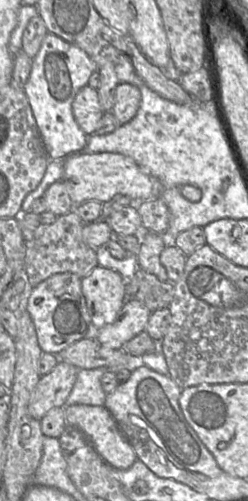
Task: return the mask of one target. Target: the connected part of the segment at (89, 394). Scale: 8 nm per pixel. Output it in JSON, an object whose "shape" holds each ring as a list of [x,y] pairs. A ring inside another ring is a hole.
{"shape":[[[107,367],[79,370],[65,407],[75,404],[105,406],[106,393],[101,386],[101,377],[106,371]]]}

